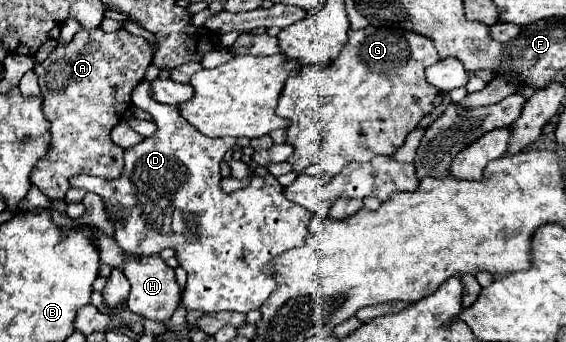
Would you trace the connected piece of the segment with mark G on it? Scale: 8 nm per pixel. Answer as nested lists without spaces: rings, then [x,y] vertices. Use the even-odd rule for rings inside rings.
[[[377,26],[349,30],[347,44],[329,66],[303,66],[299,76],[289,78],[281,92],[277,114],[293,122],[287,128],[287,142],[295,146],[295,152],[289,158],[293,170],[301,174],[307,166],[315,164],[329,176],[335,176],[351,160],[369,162],[377,154],[393,156],[405,142],[405,136],[435,110],[433,100],[439,90],[425,80],[425,68],[435,62],[439,62],[439,54],[433,40],[427,40],[427,36],[417,32],[387,30]]]

